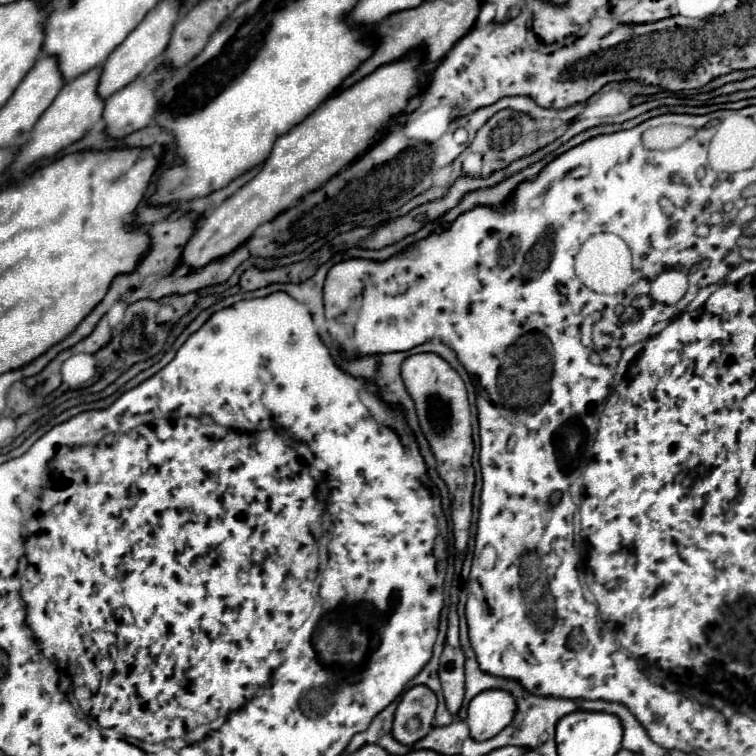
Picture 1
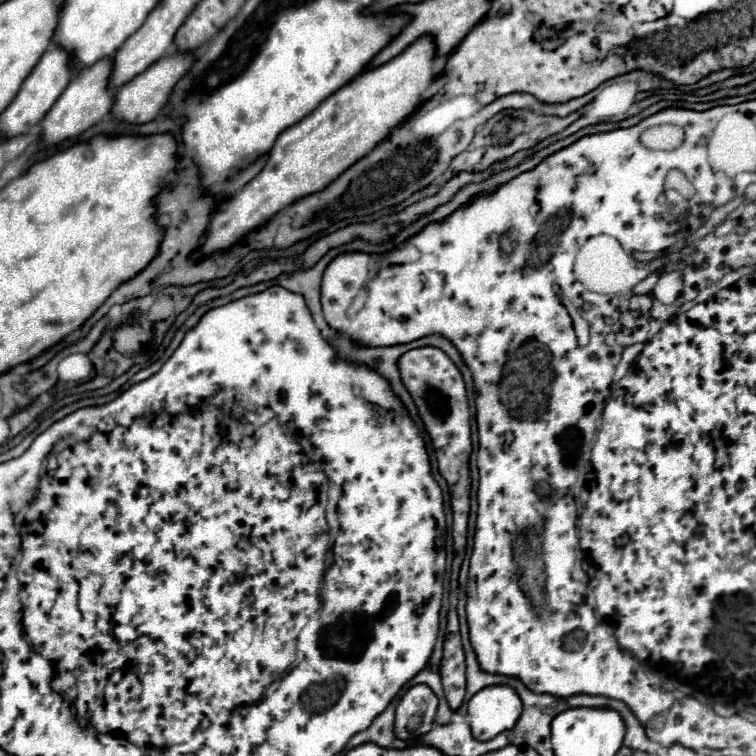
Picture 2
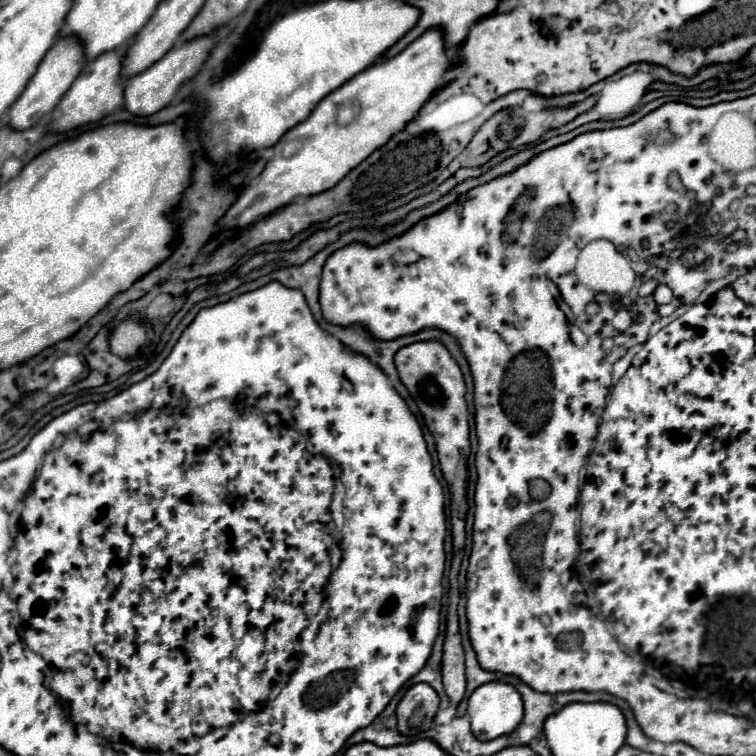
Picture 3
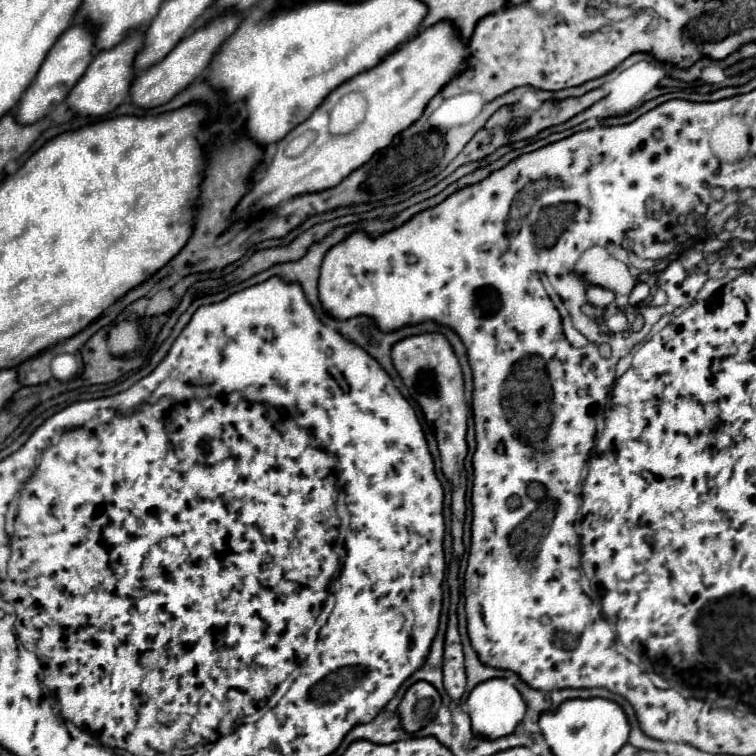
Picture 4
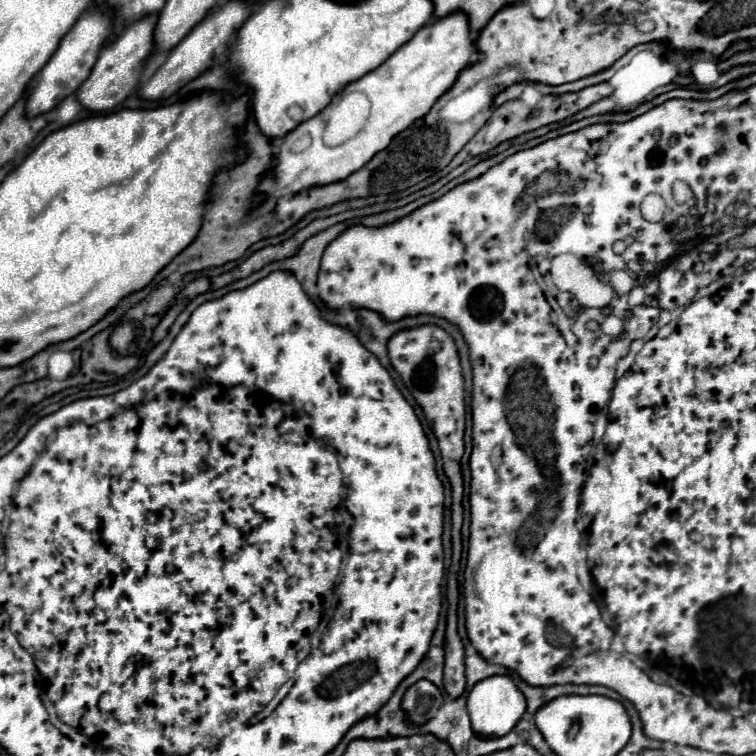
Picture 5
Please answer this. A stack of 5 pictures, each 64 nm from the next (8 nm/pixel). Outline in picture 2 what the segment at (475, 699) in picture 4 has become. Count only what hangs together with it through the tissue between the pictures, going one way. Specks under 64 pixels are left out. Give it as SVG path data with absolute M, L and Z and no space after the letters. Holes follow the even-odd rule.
M488 686L468 702L468 720L476 740L492 740L500 732L512 730L520 718L520 696L508 686Z

